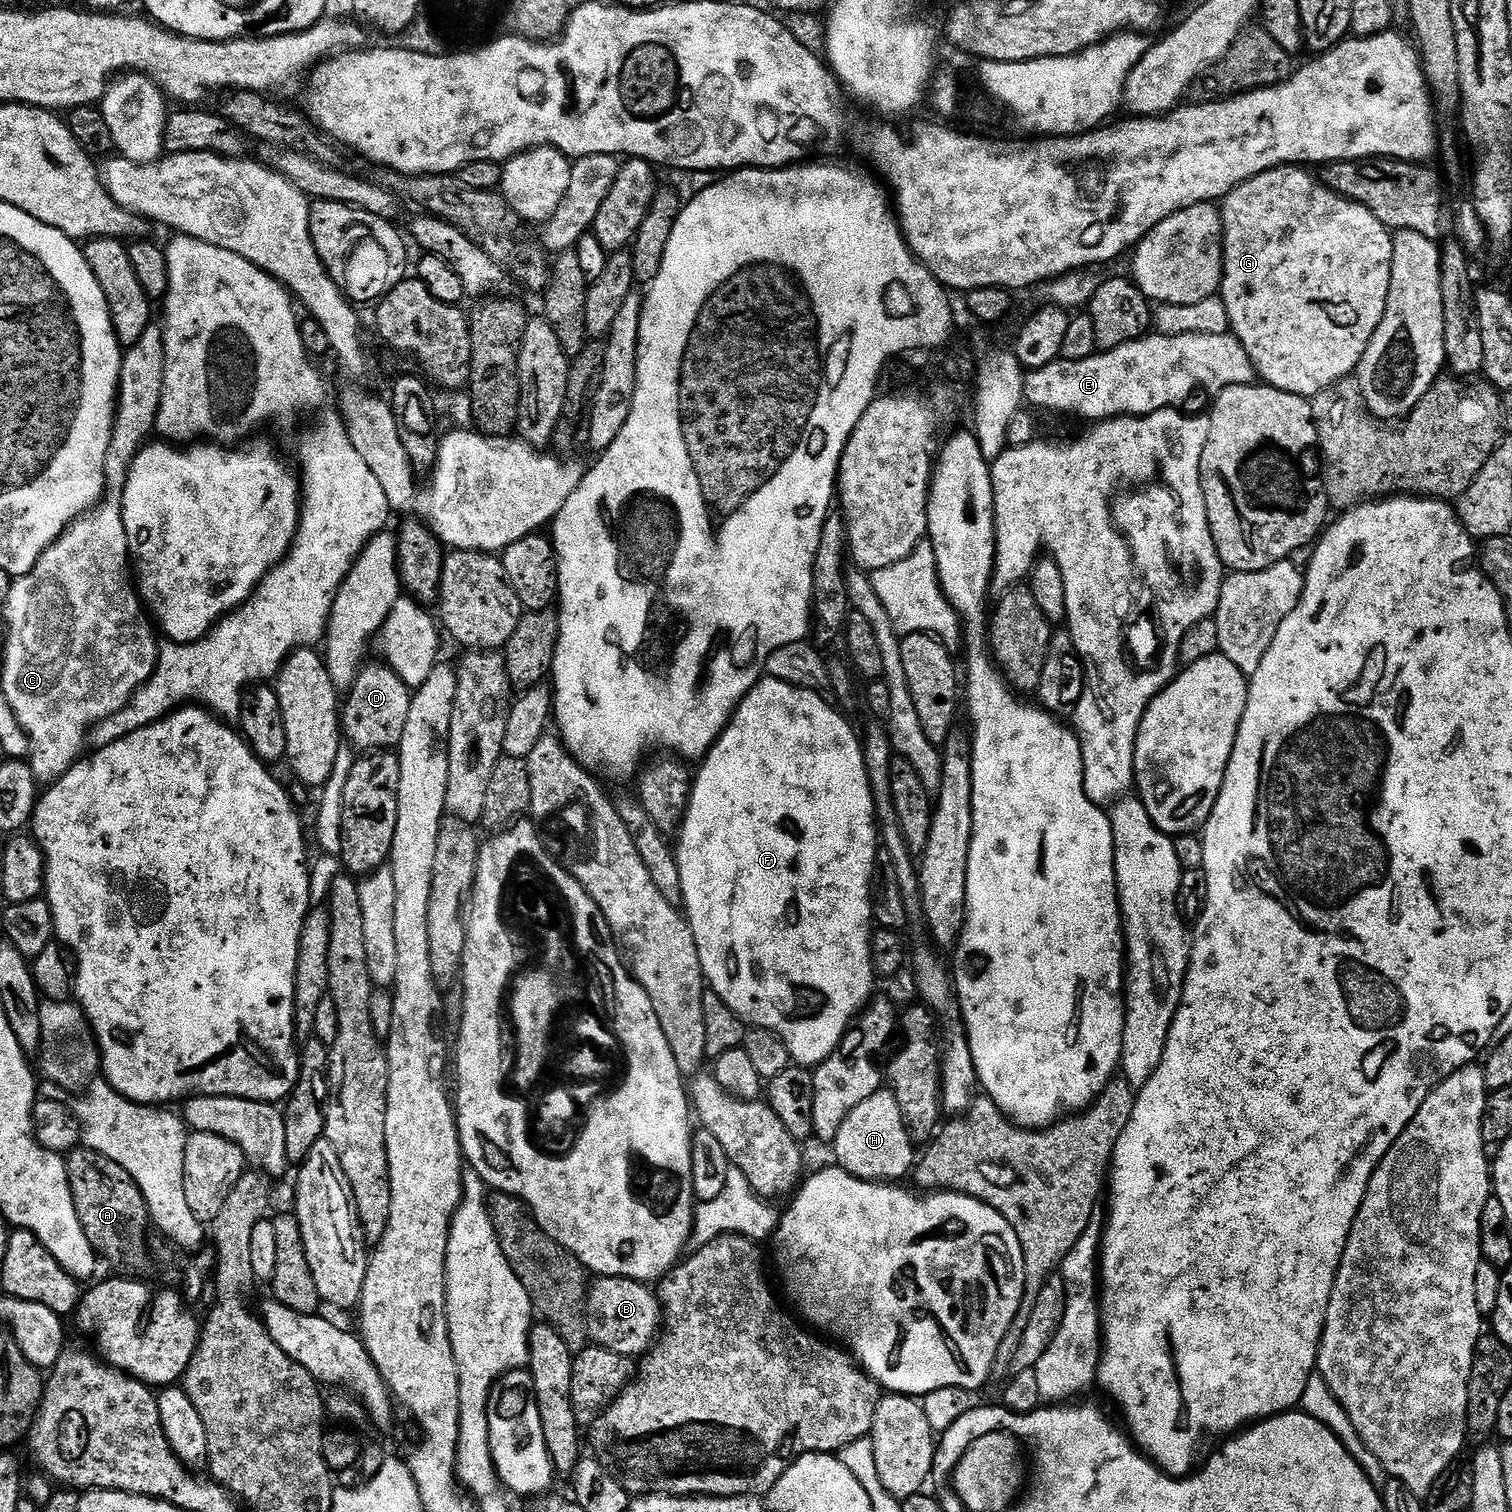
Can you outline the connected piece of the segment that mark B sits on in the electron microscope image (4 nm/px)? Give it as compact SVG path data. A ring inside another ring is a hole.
M601 1276L591 1281L588 1301L584 1307L588 1323L589 1341L597 1348L614 1350L629 1358L640 1358L651 1349L662 1332L660 1297L647 1283L622 1278Z

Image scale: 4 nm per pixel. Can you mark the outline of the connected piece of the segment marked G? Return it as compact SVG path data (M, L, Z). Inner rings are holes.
M1281 166L1271 168L1257 176L1251 176L1228 193L1220 208L1222 225L1222 249L1224 253L1224 277L1220 279L1218 296L1224 301L1226 314L1229 316L1231 335L1240 339L1240 345L1246 350L1250 362L1256 368L1256 375L1269 388L1286 390L1290 394L1298 394L1305 398L1318 395L1331 384L1339 384L1341 380L1351 377L1360 365L1362 354L1374 338L1374 330L1382 322L1382 314L1386 314L1386 298L1390 294L1390 266L1392 265L1393 233L1366 206L1355 204L1345 196L1330 190L1319 179L1311 176L1304 166Z

